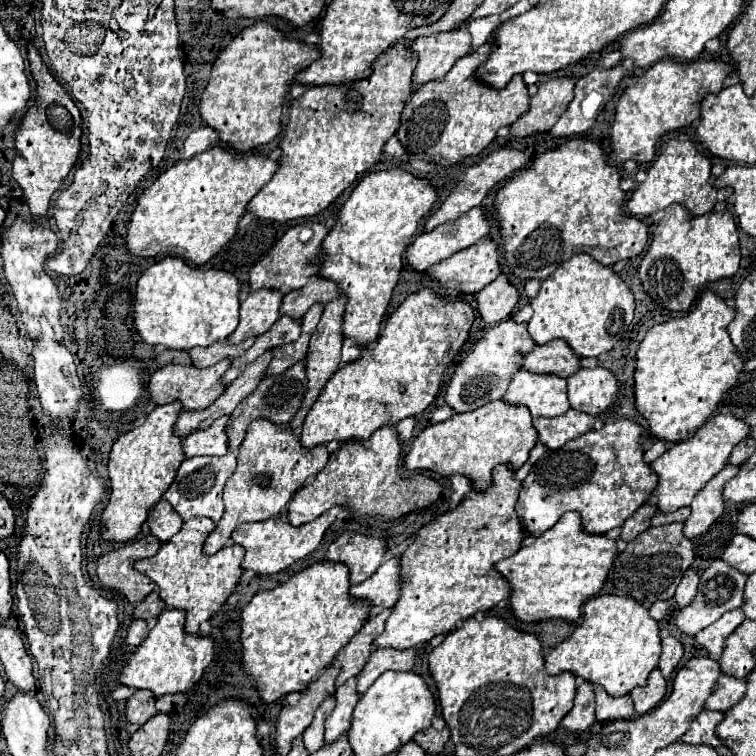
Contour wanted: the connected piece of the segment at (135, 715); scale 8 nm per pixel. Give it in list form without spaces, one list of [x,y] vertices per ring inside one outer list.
[[[138,690],[136,694],[132,694],[130,698],[128,698],[128,720],[132,722],[132,724],[144,724],[144,722],[148,722],[158,710],[156,710],[156,698],[152,696],[150,700],[146,700],[146,690]]]

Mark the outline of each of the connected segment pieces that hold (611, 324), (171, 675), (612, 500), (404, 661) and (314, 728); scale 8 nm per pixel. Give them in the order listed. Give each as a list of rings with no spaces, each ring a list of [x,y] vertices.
[[[576,254],[542,282],[538,296],[532,300],[534,316],[528,322],[528,332],[536,344],[562,338],[572,350],[582,356],[600,356],[624,338],[628,324],[634,318],[634,296],[628,284],[610,268],[588,254]]]
[[[164,610],[156,620],[156,626],[150,630],[148,638],[138,646],[136,654],[132,654],[128,666],[120,676],[120,682],[132,688],[148,688],[154,692],[154,696],[176,694],[192,688],[214,660],[214,638],[188,634],[184,630],[184,622],[186,610]]]
[[[634,420],[608,422],[604,428],[578,436],[576,440],[564,444],[560,450],[552,450],[544,458],[540,458],[522,482],[520,498],[516,504],[516,514],[522,520],[526,532],[532,536],[544,534],[568,510],[580,512],[584,530],[592,534],[606,534],[608,530],[622,526],[626,518],[630,518],[642,504],[646,504],[652,498],[652,492],[658,486],[658,474],[650,468],[650,464],[644,462],[642,432],[642,426]]]
[[[376,648],[372,652],[368,664],[358,674],[358,692],[364,694],[374,684],[374,680],[386,670],[396,670],[396,672],[398,670],[410,670],[414,666],[414,658],[416,658],[414,648],[406,648],[406,650]]]
[[[334,696],[326,698],[326,700],[322,702],[322,706],[318,708],[318,712],[314,714],[312,724],[304,730],[304,734],[302,734],[302,738],[304,738],[304,746],[306,746],[306,750],[308,750],[310,754],[324,746],[324,720],[330,716],[330,712],[332,712],[334,706],[336,706]]]

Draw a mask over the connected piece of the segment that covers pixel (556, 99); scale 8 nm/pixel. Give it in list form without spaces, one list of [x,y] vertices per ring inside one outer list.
[[[560,76],[560,78],[550,78],[542,82],[538,86],[538,92],[530,98],[528,112],[522,114],[510,126],[512,136],[524,138],[536,132],[550,130],[558,122],[558,116],[562,116],[568,102],[572,100],[574,84],[576,84],[576,78],[572,76]]]

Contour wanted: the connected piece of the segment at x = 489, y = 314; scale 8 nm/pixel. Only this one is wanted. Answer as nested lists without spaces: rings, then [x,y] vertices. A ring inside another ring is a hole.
[[[498,276],[484,290],[476,294],[478,312],[486,324],[498,324],[506,320],[516,304],[520,302],[518,288],[508,280],[508,276]]]

